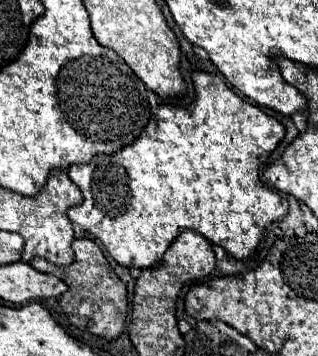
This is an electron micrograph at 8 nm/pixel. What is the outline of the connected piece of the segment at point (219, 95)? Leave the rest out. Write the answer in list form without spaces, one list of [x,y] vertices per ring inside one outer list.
[[[193,72],[191,80],[195,102],[189,108],[161,104],[151,114],[145,132],[141,132],[133,144],[125,146],[123,152],[97,154],[89,164],[73,164],[69,168],[69,178],[83,194],[83,202],[67,210],[69,220],[103,242],[109,256],[125,268],[153,266],[177,234],[187,228],[241,260],[255,252],[265,226],[287,214],[287,200],[277,190],[263,184],[259,176],[265,158],[277,148],[285,134],[283,124],[239,98],[223,78],[211,72]]]

